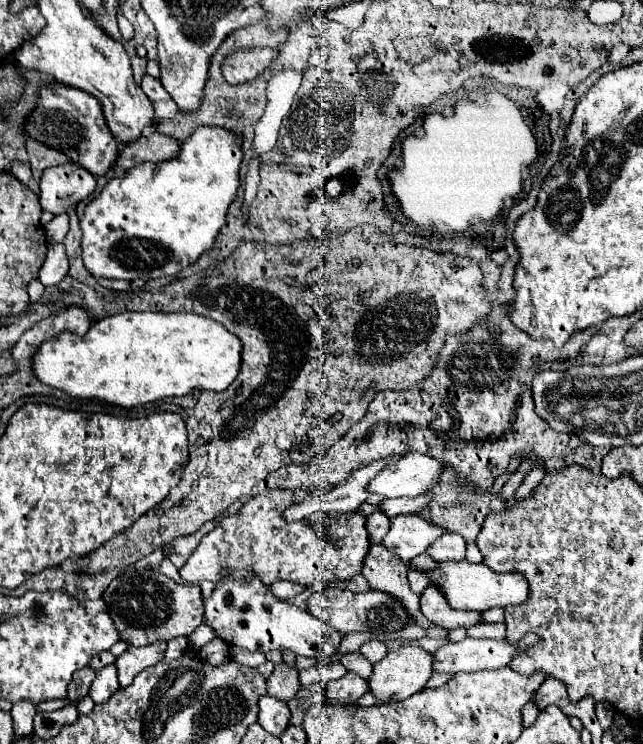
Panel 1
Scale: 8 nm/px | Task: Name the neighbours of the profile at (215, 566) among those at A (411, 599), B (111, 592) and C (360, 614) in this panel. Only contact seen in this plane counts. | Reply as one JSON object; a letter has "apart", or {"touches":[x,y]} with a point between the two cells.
{"A":{"touches":[365,559]},"B":{"touches":[191,583]},"C":{"touches":[321,590]}}

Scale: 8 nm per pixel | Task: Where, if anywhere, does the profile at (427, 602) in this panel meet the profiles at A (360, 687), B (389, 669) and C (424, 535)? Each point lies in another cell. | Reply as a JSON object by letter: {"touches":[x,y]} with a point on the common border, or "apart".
{"A":"apart","B":"apart","C":"apart"}

